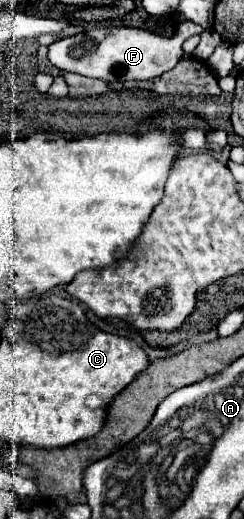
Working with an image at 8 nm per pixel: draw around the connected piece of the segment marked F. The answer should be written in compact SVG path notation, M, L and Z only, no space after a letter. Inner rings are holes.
M185 21L178 26L178 32L170 38L158 36L148 30L128 28L128 26L110 26L110 28L90 28L84 34L56 40L48 48L48 60L62 72L76 72L86 78L98 78L108 84L126 82L126 80L148 80L172 70L180 56L182 44L190 36L200 35L204 28L196 22Z

